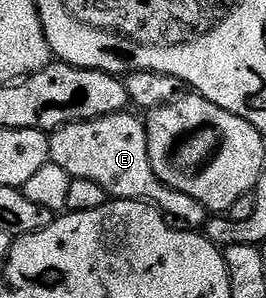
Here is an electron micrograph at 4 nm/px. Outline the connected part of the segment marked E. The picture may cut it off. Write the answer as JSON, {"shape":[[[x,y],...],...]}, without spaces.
{"shape":[[[126,111],[100,117],[94,121],[80,121],[56,130],[49,139],[49,159],[63,167],[71,178],[91,179],[99,183],[110,198],[123,201],[147,201],[161,212],[176,228],[197,231],[207,220],[203,203],[167,187],[155,175],[147,151],[145,122]]]}

